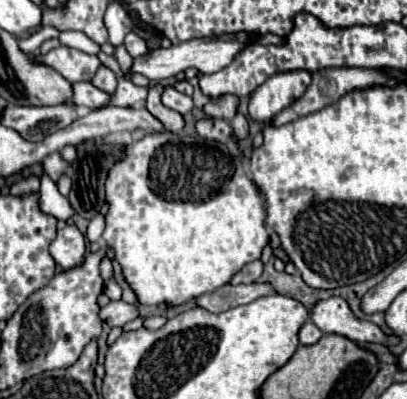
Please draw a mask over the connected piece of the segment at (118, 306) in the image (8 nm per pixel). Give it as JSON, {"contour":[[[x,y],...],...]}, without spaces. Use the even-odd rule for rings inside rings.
{"contour":[[[123,300],[119,302],[109,302],[105,308],[99,312],[101,320],[105,320],[109,326],[125,326],[133,318],[139,316],[139,310],[135,304],[127,304]]]}

